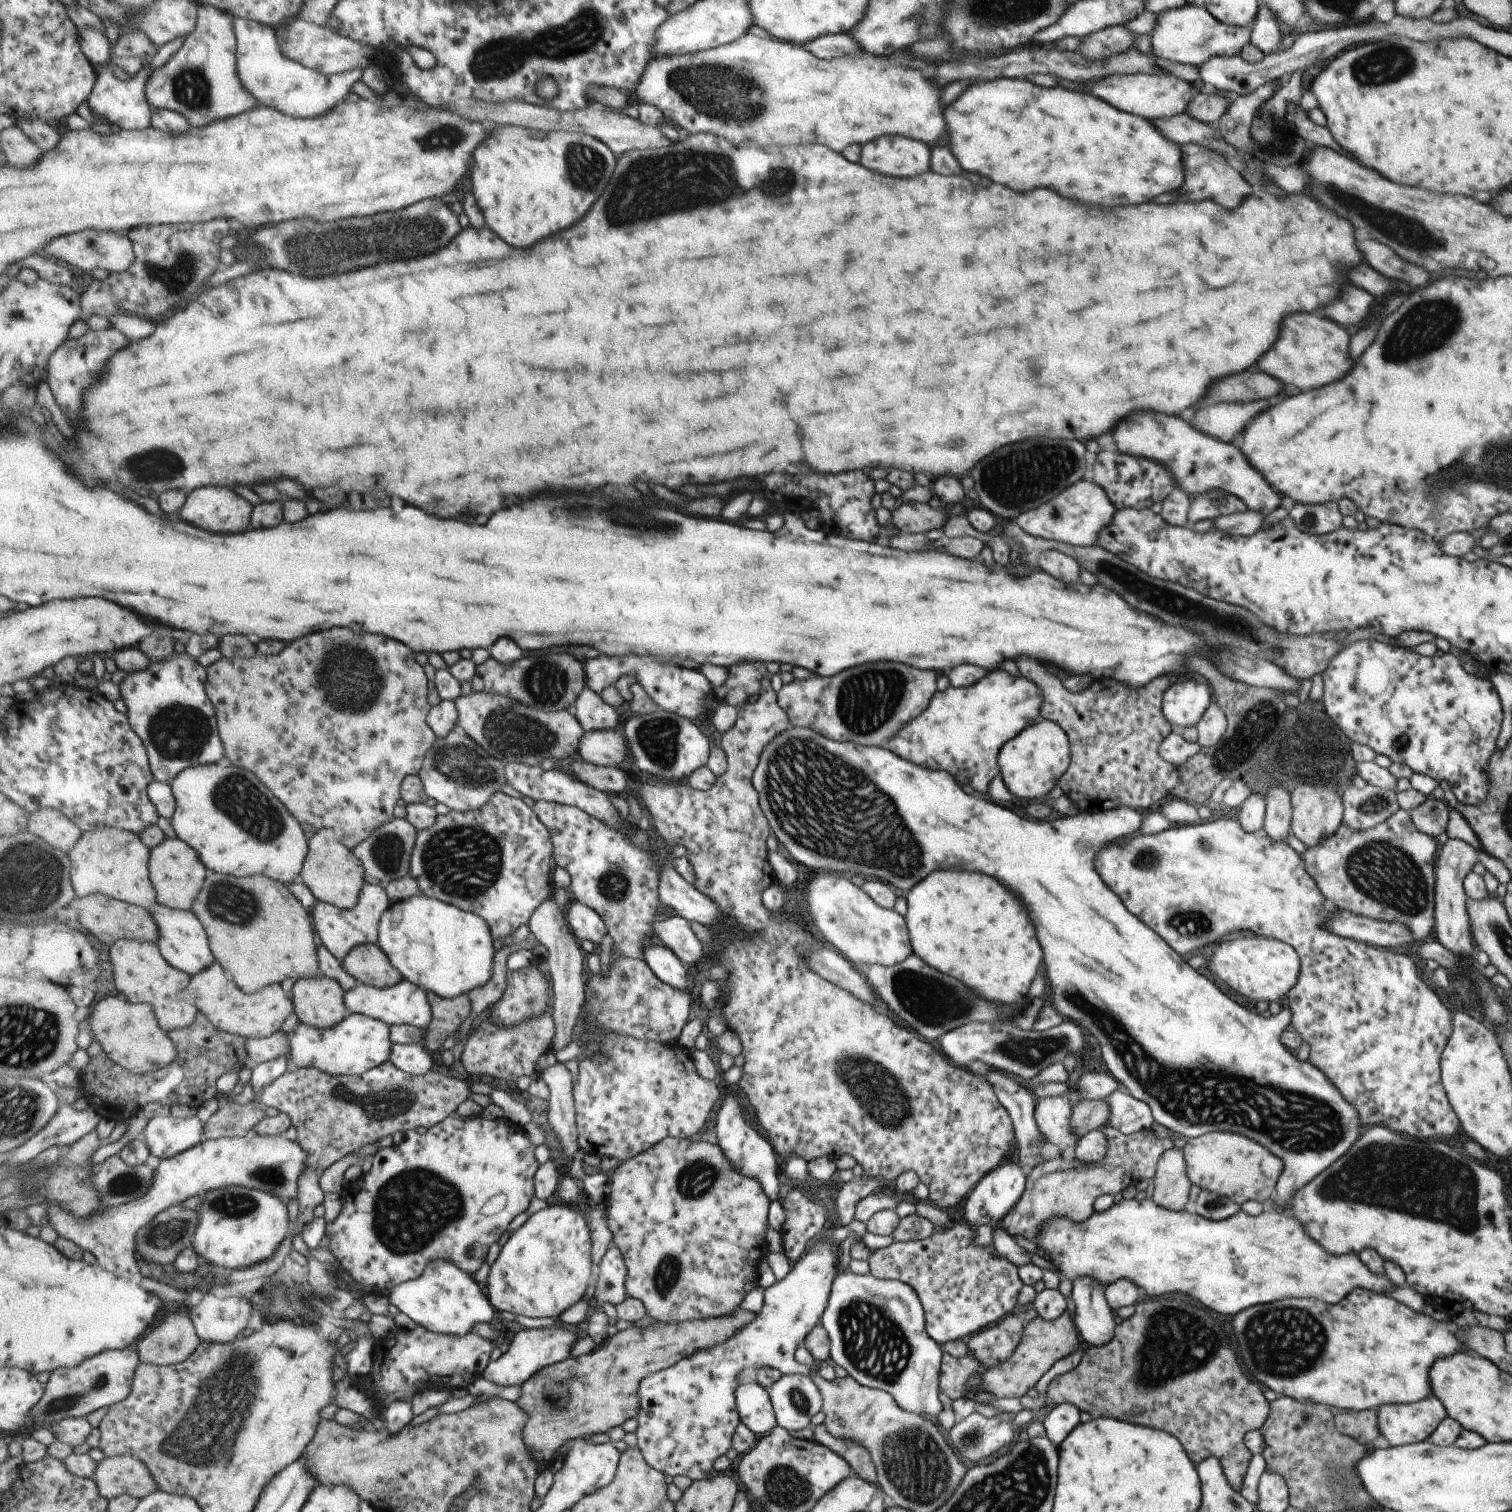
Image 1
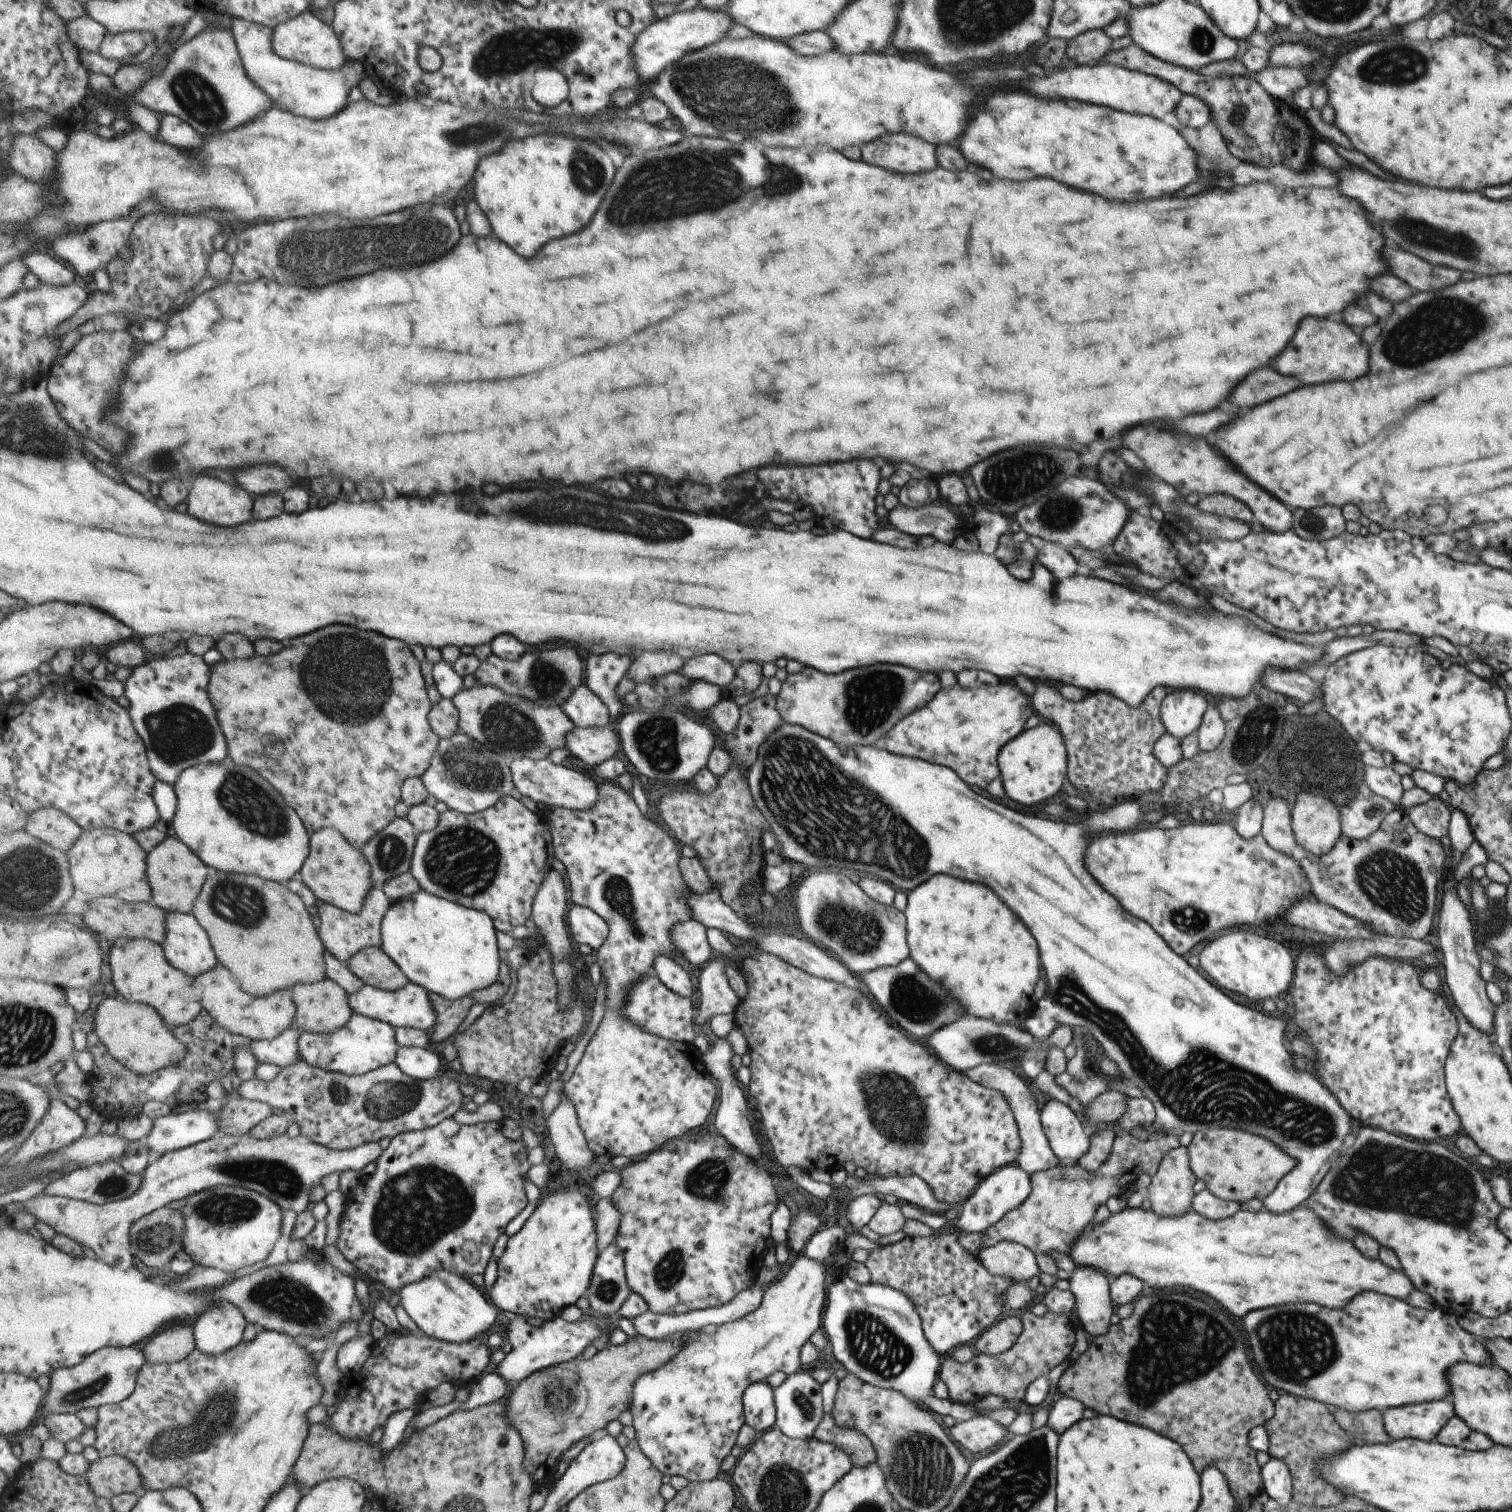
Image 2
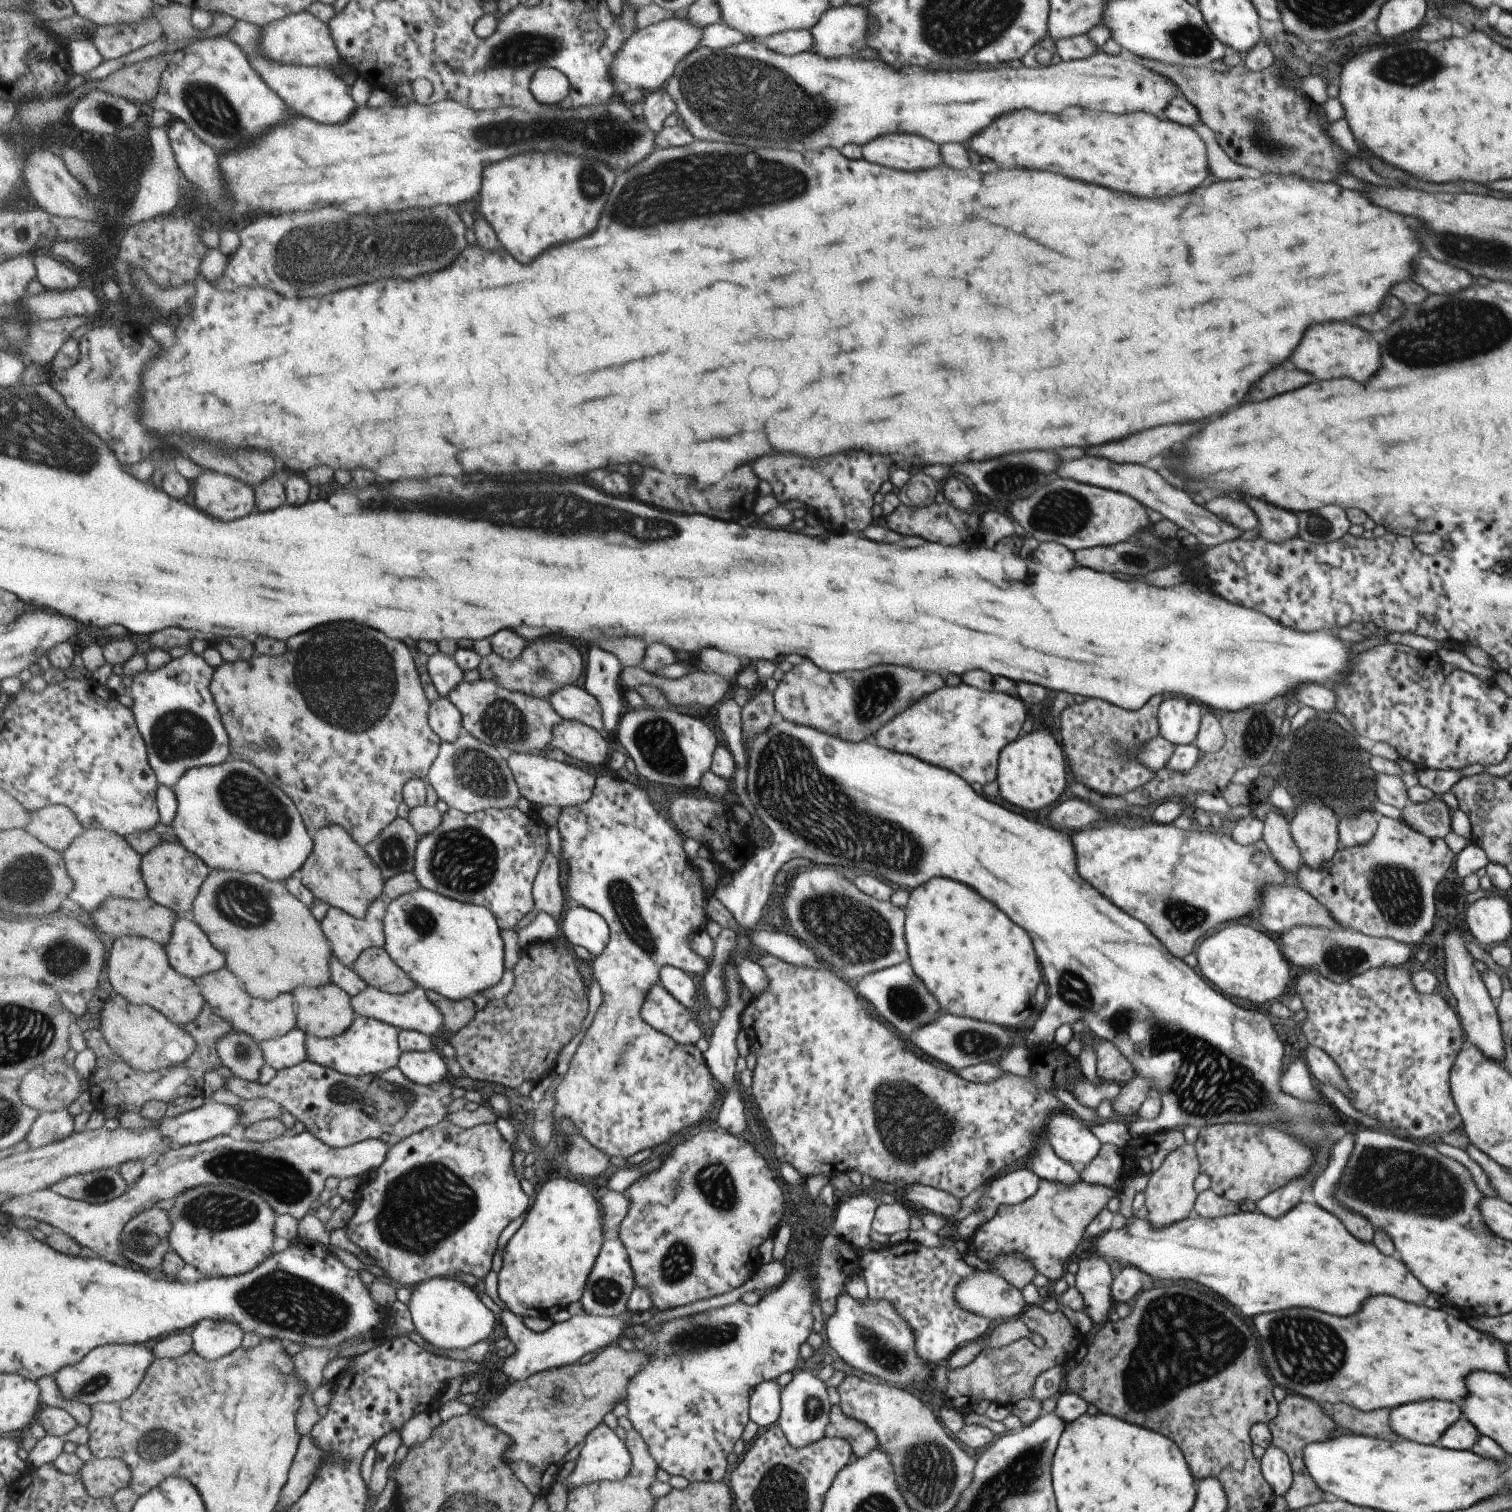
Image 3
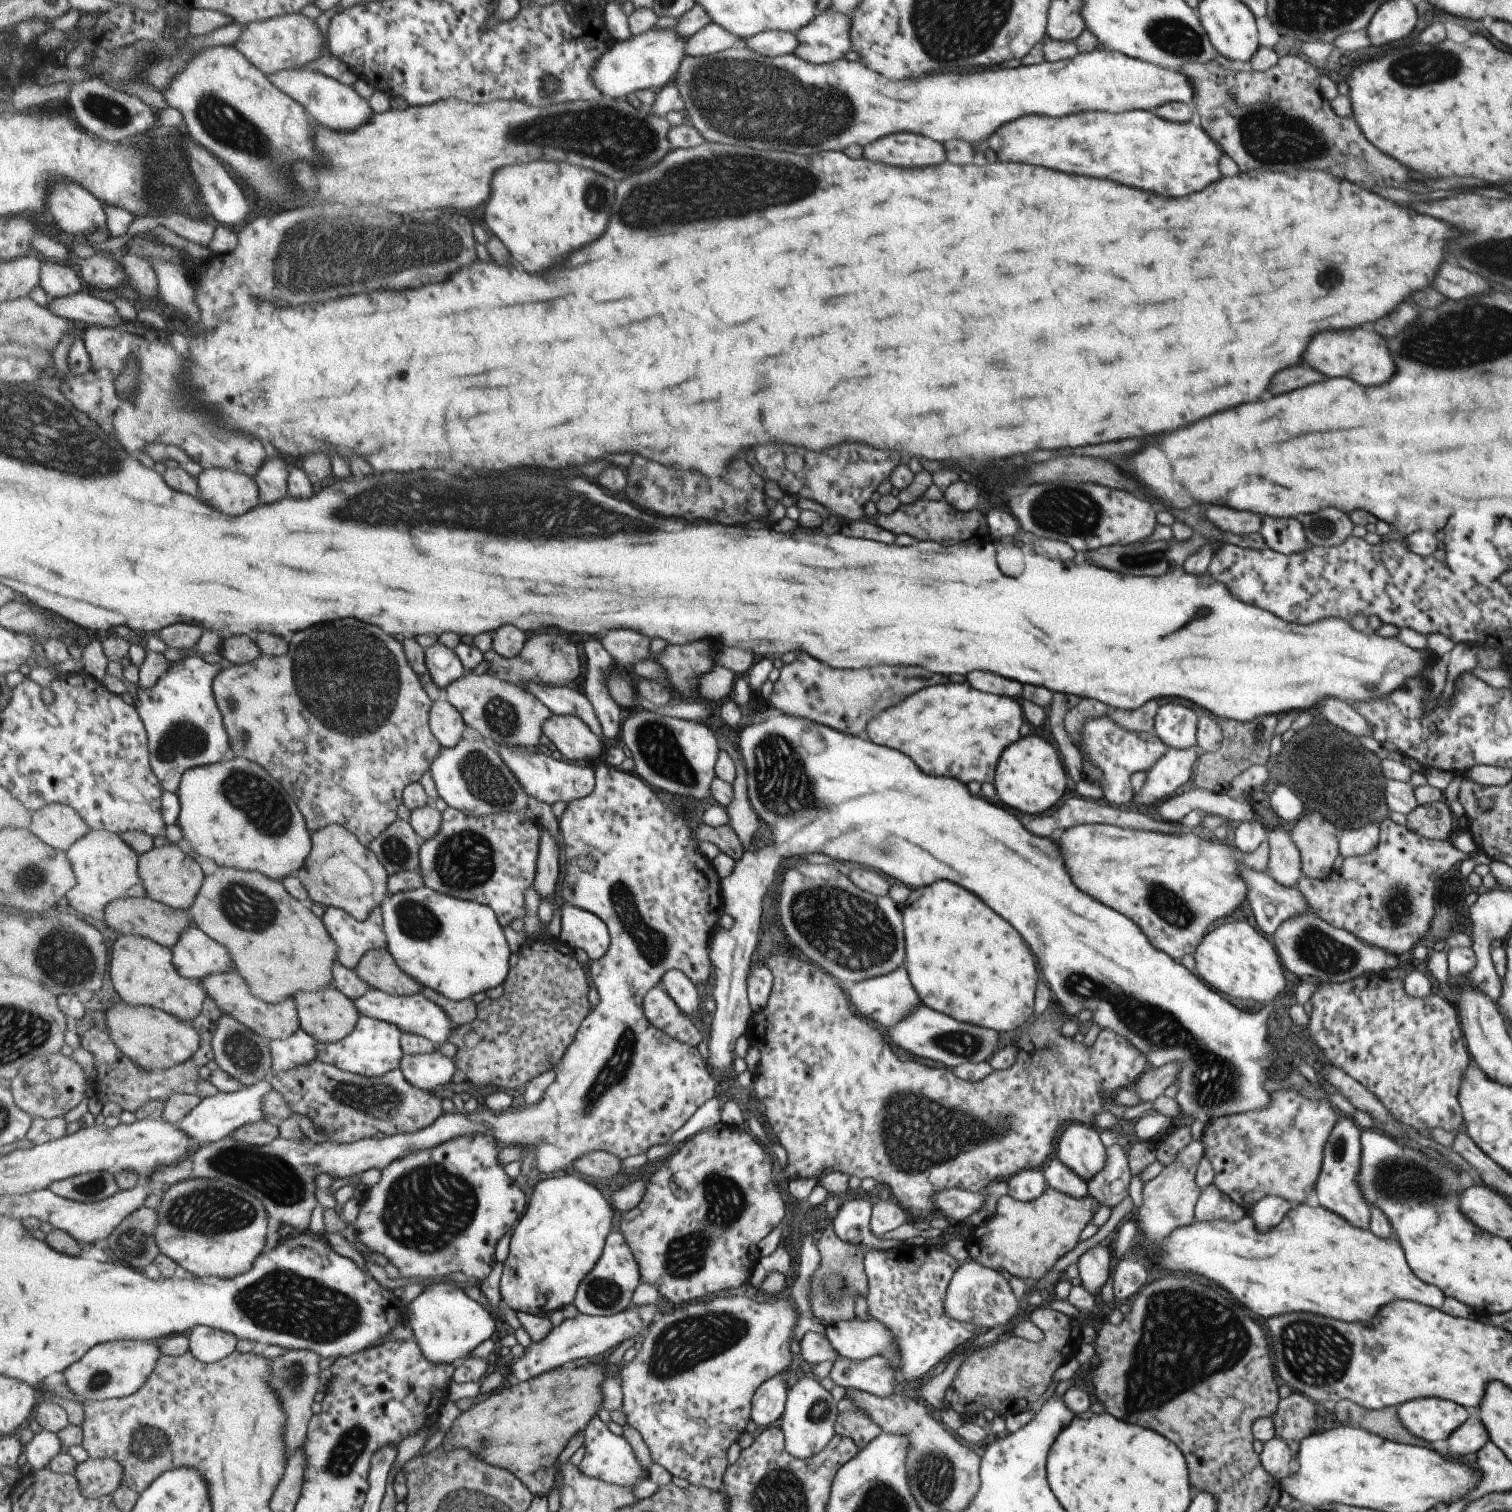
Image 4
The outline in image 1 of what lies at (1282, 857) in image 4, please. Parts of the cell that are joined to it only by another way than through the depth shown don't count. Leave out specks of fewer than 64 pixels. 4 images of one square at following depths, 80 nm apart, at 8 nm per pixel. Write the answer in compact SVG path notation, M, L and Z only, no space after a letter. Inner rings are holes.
M1271 786L1264 798L1264 823L1262 829L1274 841L1287 841L1290 832L1292 806L1290 794L1279 786Z

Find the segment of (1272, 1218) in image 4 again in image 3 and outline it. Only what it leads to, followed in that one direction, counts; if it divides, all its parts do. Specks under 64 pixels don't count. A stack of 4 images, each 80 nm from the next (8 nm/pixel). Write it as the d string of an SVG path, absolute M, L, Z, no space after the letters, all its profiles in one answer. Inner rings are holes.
M784 720L771 724L764 733L745 743L744 748L747 756L747 796L755 806L759 820L769 828L771 838L777 842L777 846L783 844L781 848L785 854L825 866L831 864L875 872L877 876L887 878L891 884L903 888L921 886L933 876L947 876L977 890L985 900L993 902L1009 916L1009 920L1029 934L1047 982L1046 999L1032 1019L1026 1039L1021 1043L1029 1051L1040 1045L1048 1046L1055 1040L1054 1032L1059 1026L1070 1026L1075 1020L1082 1020L1093 1036L1115 1045L1135 1076L1150 1081L1160 1102L1156 1117L1127 1124L1128 1133L1133 1139L1186 1126L1201 1129L1229 1122L1263 1126L1275 1124L1281 1131L1302 1141L1303 1145L1310 1145L1314 1157L1304 1175L1289 1179L1282 1187L1257 1200L1256 1208L1262 1215L1279 1218L1300 1202L1303 1188L1311 1184L1329 1158L1332 1147L1327 1140L1329 1128L1339 1125L1335 1109L1322 1094L1323 1101L1313 1103L1281 1091L1279 1080L1283 1070L1283 1046L1267 1014L1233 1004L1204 978L1199 978L1187 964L1173 958L1139 920L1133 920L1109 904L1109 900L1103 898L1095 888L1079 880L1075 872L1073 846L1065 832L1057 832L1043 822L1029 820L995 802L989 802L987 798L975 794L971 786L953 772L933 768L931 764L923 764L913 756L888 751L871 741L842 741L827 733ZM811 824L819 824L821 832L825 830L825 836L819 836L823 844L811 842Z

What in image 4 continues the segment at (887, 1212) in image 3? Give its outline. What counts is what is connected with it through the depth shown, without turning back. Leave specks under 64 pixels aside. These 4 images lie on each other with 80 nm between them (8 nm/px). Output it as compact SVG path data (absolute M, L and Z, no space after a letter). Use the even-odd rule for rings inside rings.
M880 1200L871 1206L869 1230L875 1238L910 1222L907 1214L894 1200Z

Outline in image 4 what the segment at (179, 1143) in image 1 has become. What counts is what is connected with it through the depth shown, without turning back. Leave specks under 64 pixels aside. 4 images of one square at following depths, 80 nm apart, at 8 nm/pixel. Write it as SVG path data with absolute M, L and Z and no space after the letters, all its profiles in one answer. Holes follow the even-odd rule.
M263 1080L257 1085L237 1090L237 1092L222 1092L215 1094L215 1096L204 1097L198 1099L198 1106L185 1116L178 1126L187 1132L193 1140L199 1140L203 1144L217 1142L233 1135L237 1130L240 1130L247 1124L261 1122L261 1120L269 1120L265 1114L265 1104L263 1100L273 1090L272 1080Z

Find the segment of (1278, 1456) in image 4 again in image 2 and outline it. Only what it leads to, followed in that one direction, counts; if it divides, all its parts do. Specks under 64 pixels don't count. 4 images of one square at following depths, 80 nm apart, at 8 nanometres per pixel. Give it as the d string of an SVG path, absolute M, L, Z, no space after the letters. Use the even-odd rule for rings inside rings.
M1269 1459L1260 1468L1263 1492L1278 1505L1291 1501L1292 1484L1286 1464L1279 1459Z

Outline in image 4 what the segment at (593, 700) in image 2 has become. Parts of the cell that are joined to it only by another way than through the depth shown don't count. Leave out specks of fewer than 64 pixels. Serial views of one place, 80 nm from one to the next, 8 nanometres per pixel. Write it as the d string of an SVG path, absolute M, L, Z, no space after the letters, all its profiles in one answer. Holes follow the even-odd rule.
M529 682L524 688L546 704L554 714L577 716L584 720L597 736L603 736L603 727L599 722L595 706L591 704L591 699L577 688L554 687L537 682Z

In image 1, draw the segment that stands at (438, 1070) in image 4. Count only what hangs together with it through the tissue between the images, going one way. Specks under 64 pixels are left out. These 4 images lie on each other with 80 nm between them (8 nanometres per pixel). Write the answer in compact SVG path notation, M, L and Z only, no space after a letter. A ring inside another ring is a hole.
M394 1043L389 1061L410 1075L427 1074L433 1068L433 1055L423 1045Z

